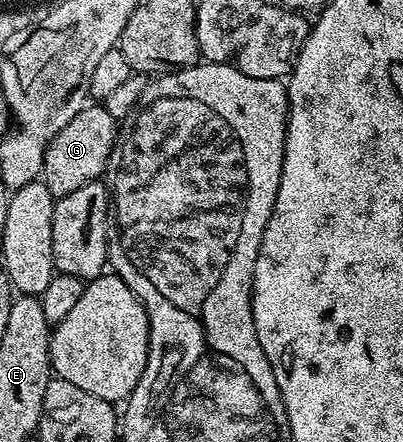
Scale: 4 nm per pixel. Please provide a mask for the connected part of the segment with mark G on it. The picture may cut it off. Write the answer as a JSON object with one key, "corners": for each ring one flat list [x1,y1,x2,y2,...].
{"corners":[[105,105,82,107,80,113,76,113,76,117,72,117,72,121,68,121,68,125,64,125,64,129,60,129,60,133,56,133,56,137,52,137,47,145,41,182,45,183,55,197,61,197,80,189,80,185,101,180,110,164,110,154,119,126,119,120,108,113]]}

